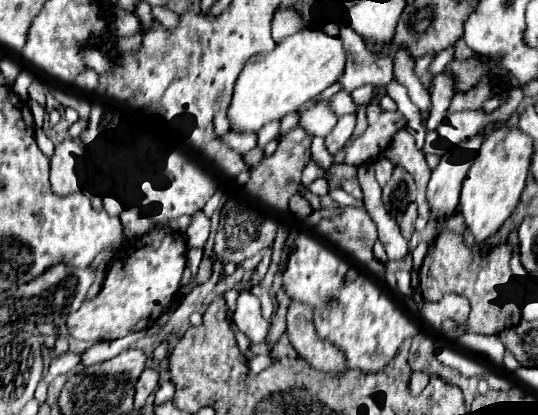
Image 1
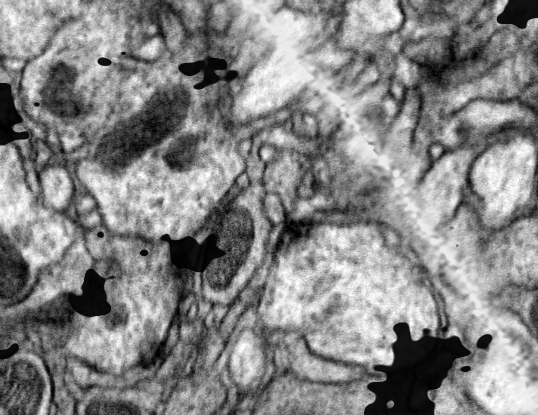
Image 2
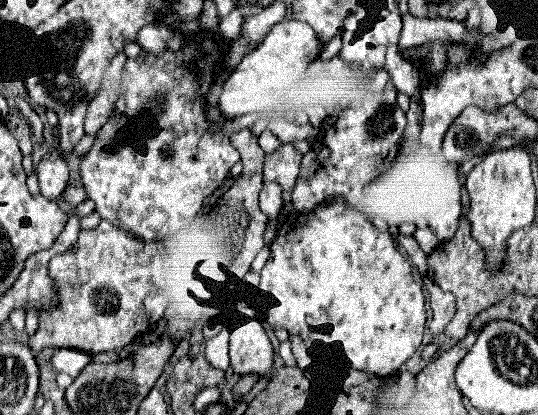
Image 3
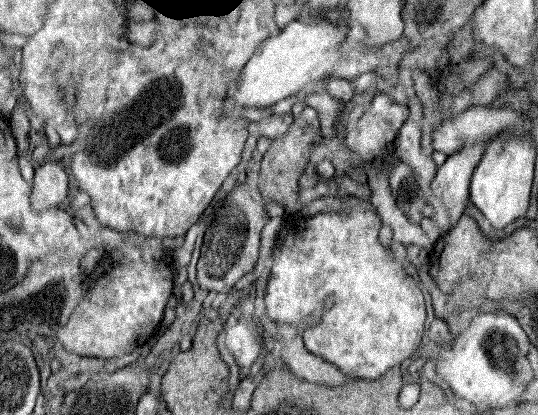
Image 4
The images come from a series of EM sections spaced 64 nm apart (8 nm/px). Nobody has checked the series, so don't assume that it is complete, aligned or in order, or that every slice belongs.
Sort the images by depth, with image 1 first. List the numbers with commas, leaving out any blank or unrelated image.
1, 4, 2, 3

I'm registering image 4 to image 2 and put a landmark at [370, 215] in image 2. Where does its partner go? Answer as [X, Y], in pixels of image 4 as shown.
[368, 205]

